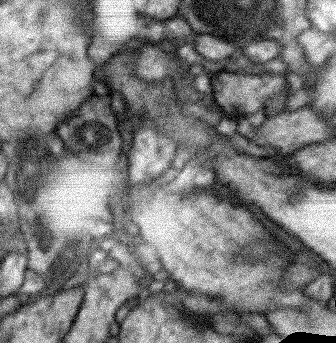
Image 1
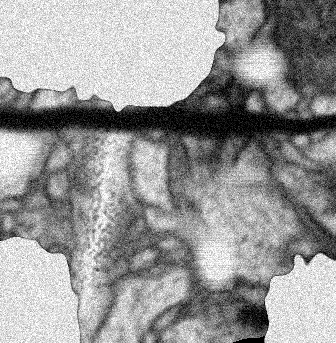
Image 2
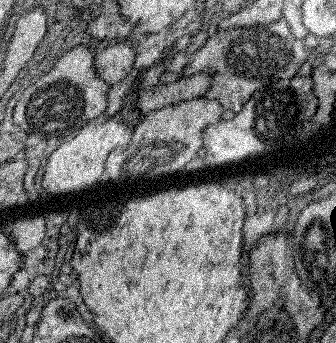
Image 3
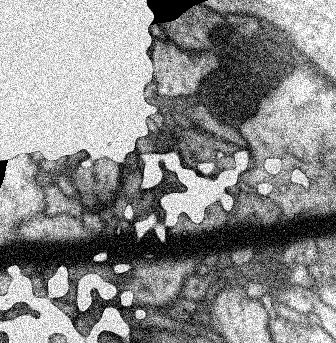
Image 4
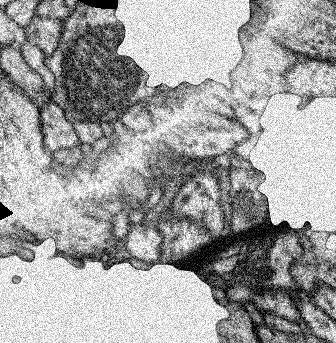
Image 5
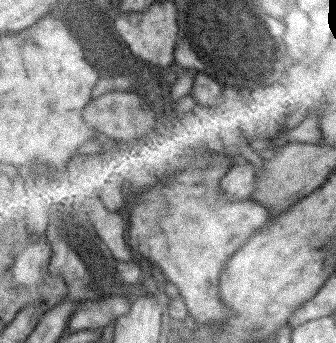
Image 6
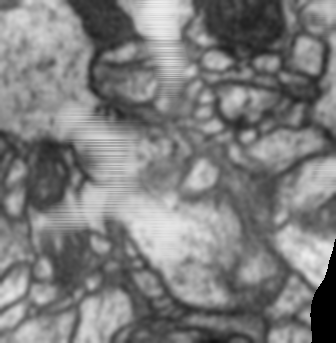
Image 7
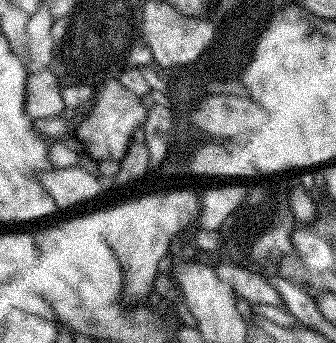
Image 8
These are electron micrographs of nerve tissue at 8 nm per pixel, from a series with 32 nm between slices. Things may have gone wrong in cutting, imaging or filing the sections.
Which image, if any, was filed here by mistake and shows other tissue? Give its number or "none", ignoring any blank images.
3

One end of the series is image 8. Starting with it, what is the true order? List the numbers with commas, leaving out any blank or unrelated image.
8, 6, 5, 4, 7, 2, 1

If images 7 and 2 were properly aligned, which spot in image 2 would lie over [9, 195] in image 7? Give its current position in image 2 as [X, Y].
[51, 176]

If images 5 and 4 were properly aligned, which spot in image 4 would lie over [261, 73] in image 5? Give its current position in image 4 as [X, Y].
[285, 106]

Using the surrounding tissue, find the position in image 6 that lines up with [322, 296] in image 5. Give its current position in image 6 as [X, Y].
[38, 309]

